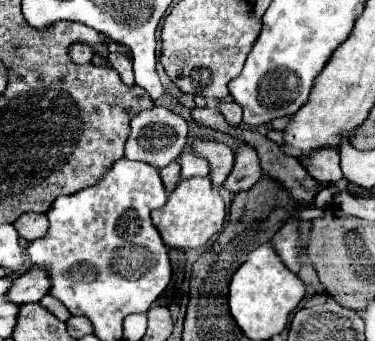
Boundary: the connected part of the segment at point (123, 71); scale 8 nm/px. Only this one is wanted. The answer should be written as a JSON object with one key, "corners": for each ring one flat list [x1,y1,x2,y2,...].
{"corners":[[109,53,107,61,119,73,119,77,121,77,121,81,125,85,133,85,135,83,133,81,133,67,131,67,131,61,129,61,127,55,123,55,123,53]]}

